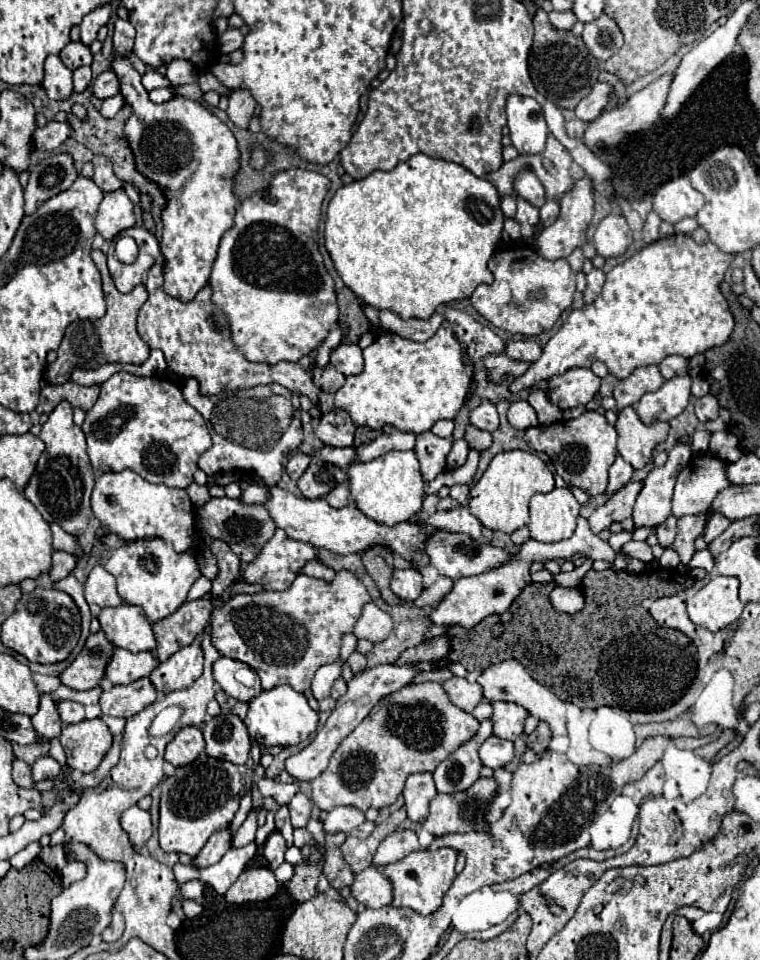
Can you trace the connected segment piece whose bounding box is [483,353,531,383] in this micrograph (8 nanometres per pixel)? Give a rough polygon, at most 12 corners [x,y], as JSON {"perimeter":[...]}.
{"perimeter":[[505,353],[487,355],[485,369],[491,381],[501,383],[501,377],[521,375],[531,363],[509,359]]}

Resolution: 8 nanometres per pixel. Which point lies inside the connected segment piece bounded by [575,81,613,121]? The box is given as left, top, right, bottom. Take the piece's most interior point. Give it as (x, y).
(590, 108)

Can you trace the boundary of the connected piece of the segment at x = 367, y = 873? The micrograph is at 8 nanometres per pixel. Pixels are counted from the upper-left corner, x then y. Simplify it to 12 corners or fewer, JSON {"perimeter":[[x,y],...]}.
{"perimeter":[[375,867],[355,875],[351,895],[369,909],[391,905],[391,883]]}

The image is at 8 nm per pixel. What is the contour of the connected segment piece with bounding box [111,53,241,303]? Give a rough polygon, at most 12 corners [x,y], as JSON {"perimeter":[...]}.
{"perimeter":[[113,53],[135,169],[165,197],[163,289],[187,303],[233,227],[241,153],[203,103],[149,99]]}

